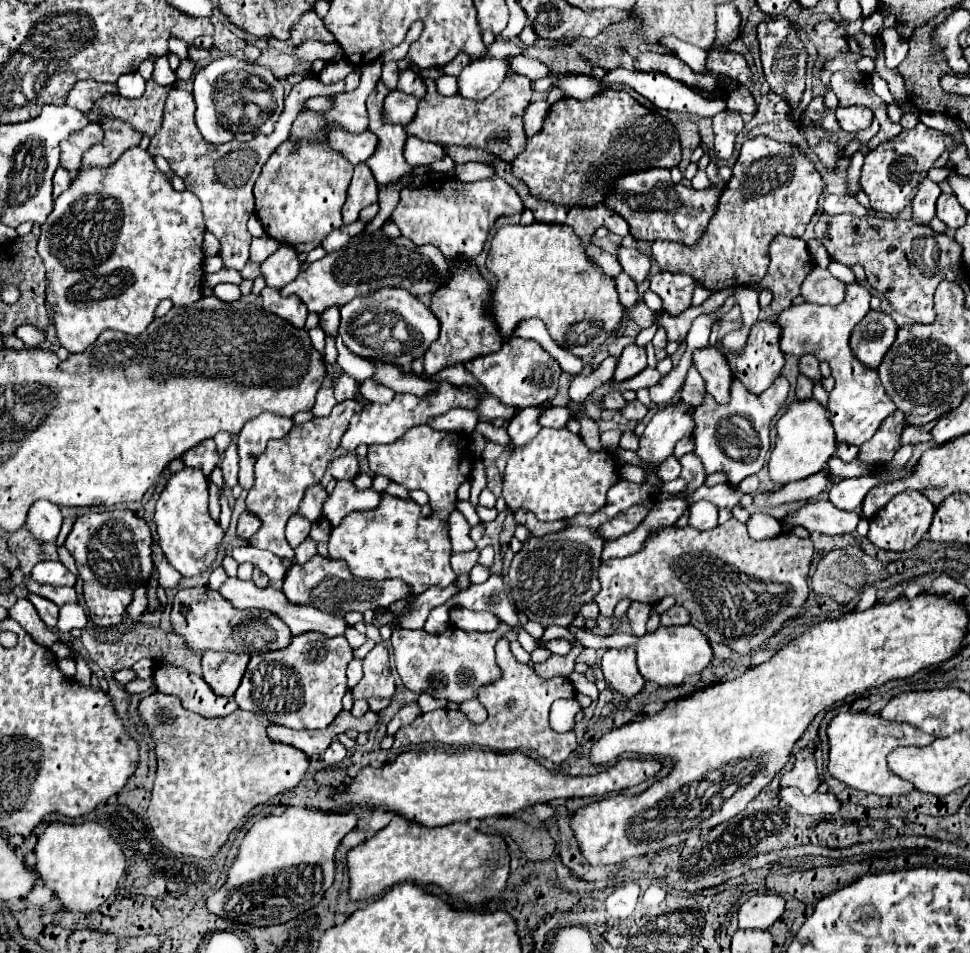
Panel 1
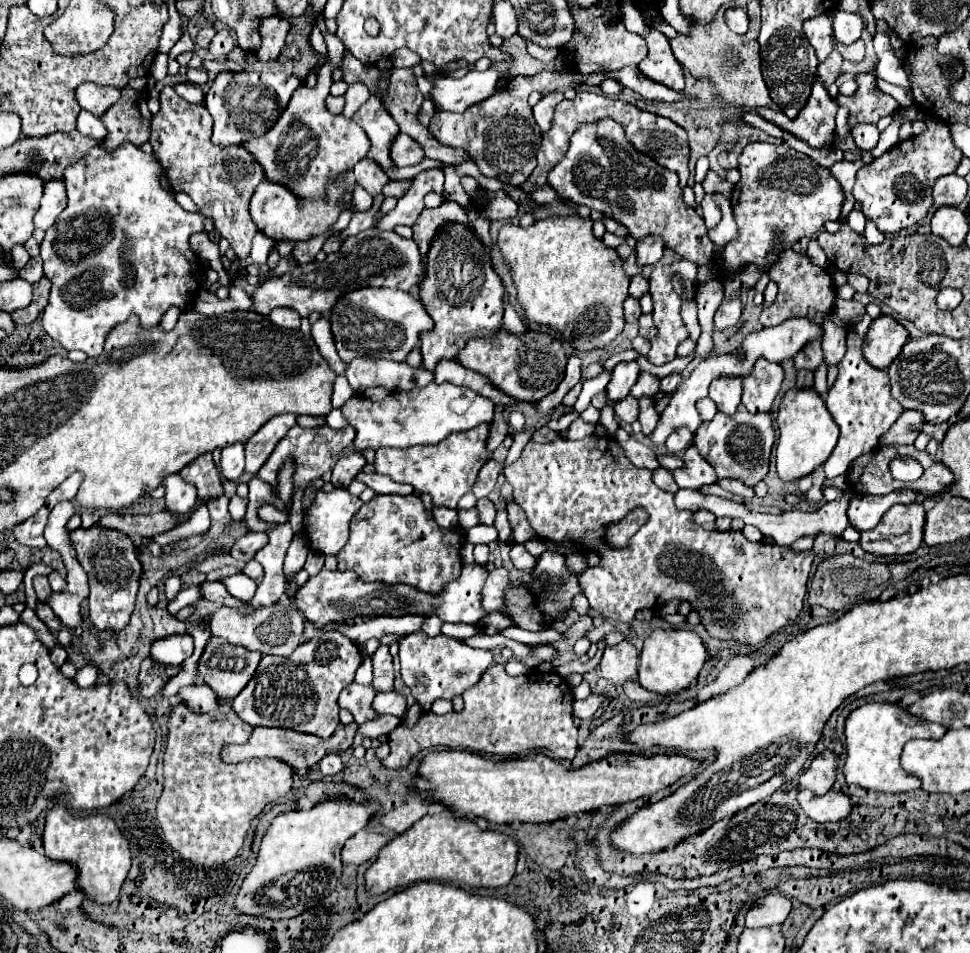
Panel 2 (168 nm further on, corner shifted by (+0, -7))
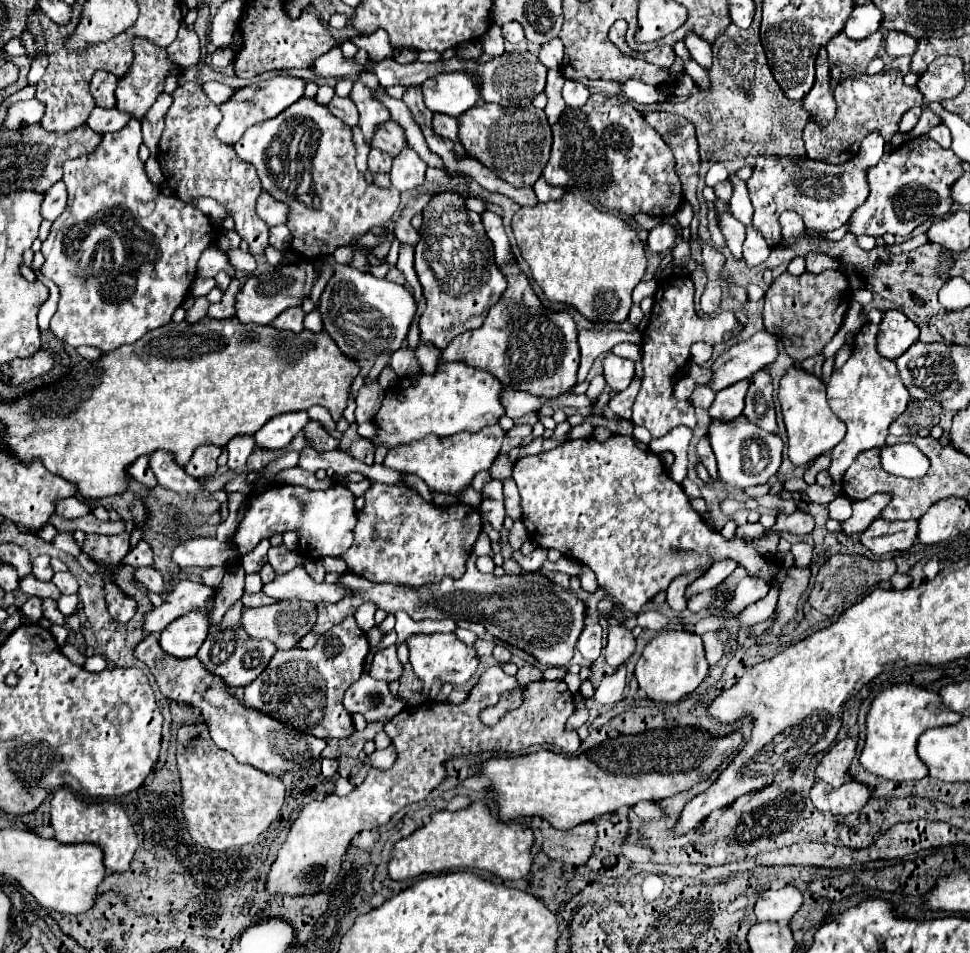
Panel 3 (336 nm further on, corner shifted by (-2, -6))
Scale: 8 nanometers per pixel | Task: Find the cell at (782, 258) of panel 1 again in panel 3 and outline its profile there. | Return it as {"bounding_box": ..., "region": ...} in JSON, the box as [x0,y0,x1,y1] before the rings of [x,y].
{"bounding_box":[764,270,852,362],"region":[[[826,270],[820,274],[804,272],[800,276],[782,272],[766,292],[764,300],[764,328],[782,338],[784,348],[794,362],[802,362],[820,354],[838,332],[848,310],[848,302],[852,300],[852,290],[846,274],[840,270]]]}

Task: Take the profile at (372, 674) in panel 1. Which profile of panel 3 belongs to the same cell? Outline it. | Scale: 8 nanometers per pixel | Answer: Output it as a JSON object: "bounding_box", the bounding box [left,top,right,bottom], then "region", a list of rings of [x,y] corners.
{"bounding_box":[370,646,402,682],"region":[[[388,646],[388,648],[374,654],[374,660],[370,666],[372,678],[394,682],[400,678],[400,674],[402,674],[402,664],[396,658],[396,646]]]}

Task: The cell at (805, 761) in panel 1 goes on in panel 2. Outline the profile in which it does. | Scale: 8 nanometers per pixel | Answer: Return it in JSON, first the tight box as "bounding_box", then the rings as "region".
{"bounding_box":[800,749,838,795],"region":[[[828,749],[822,751],[812,759],[810,767],[800,777],[800,789],[810,789],[816,791],[818,795],[828,793],[836,781],[836,767],[838,767],[838,755]]]}

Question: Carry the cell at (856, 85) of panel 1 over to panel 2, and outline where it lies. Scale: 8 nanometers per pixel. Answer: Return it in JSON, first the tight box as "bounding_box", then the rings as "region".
{"bounding_box":[836,73,898,127],"region":[[[862,73],[858,75],[858,91],[850,97],[838,93],[836,103],[848,109],[848,127],[854,127],[858,123],[872,123],[876,125],[882,117],[890,115],[892,111],[898,109],[898,103],[882,93],[876,85],[876,77],[872,73]]]}

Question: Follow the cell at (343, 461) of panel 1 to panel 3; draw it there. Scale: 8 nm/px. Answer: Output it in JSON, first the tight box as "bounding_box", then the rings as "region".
{"bounding_box":[350,438,374,464],"region":[[[358,438],[350,446],[350,456],[366,464],[374,464],[374,446],[366,438]]]}

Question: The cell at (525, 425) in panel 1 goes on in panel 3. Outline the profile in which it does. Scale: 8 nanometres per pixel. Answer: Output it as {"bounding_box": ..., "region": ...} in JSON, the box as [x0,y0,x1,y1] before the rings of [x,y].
{"bounding_box":[578,330,642,382],"region":[[[582,330],[578,334],[578,344],[580,344],[580,368],[578,368],[578,382],[584,382],[588,376],[588,370],[592,362],[596,360],[598,354],[610,350],[612,346],[620,342],[632,342],[638,344],[642,340],[642,334],[636,332],[592,332],[592,330]]]}

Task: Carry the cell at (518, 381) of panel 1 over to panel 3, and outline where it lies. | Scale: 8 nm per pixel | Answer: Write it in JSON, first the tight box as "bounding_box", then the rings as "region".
{"bounding_box":[442,266,580,398],"region":[[[518,266],[504,270],[504,274],[508,278],[508,288],[494,310],[488,312],[486,322],[478,330],[456,336],[442,352],[442,358],[446,362],[462,360],[472,368],[482,368],[514,390],[524,390],[542,398],[560,396],[576,382],[580,362],[576,324],[568,312],[546,310]]]}

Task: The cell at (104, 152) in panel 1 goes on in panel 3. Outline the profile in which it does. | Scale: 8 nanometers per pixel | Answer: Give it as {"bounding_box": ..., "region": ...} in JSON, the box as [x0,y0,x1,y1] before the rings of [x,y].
{"bounding_box":[116,38,182,120],"region":[[[136,38],[134,40],[132,68],[126,74],[126,78],[122,78],[118,82],[118,88],[116,88],[116,108],[126,110],[136,120],[142,120],[146,116],[146,112],[150,110],[150,106],[156,102],[156,96],[164,90],[164,78],[172,68],[178,68],[182,72],[180,66],[176,66],[168,60],[164,48],[158,48],[158,46],[154,46],[152,42],[148,42],[144,38]]]}

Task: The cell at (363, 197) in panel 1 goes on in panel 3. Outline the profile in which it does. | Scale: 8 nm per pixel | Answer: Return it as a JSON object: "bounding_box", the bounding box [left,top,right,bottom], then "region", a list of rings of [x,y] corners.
{"bounding_box":[368,148,392,174],"region":[[[374,148],[370,150],[370,154],[368,154],[368,170],[372,174],[380,174],[380,172],[388,174],[390,172],[390,166],[392,166],[390,154],[386,154],[382,150],[374,150]]]}

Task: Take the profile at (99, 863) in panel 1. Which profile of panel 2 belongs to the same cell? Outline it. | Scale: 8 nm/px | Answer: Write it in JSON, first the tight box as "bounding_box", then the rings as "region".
{"bounding_box":[42,803,132,903],"region":[[[56,803],[46,815],[46,829],[42,835],[46,855],[56,861],[70,861],[78,871],[78,885],[88,899],[96,903],[112,903],[118,899],[120,887],[130,871],[132,853],[126,837],[108,815],[72,815],[62,803]]]}

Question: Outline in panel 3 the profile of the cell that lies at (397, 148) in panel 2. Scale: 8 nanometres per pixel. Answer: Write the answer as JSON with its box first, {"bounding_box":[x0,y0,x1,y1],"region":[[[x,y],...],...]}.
{"bounding_box":[372,120,408,158],"region":[[[394,120],[380,124],[372,138],[372,148],[380,148],[380,150],[388,152],[392,158],[396,158],[406,146],[408,146],[408,142],[404,136],[404,128]]]}

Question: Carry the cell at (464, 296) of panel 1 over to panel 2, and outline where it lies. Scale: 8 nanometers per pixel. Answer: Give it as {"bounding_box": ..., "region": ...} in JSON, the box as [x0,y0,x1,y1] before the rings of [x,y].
{"bounding_box":[418,223,502,371],"region":[[[446,223],[438,229],[426,255],[426,273],[418,289],[420,299],[434,321],[434,329],[420,335],[422,361],[428,371],[434,371],[434,365],[440,359],[454,359],[470,337],[480,335],[482,331],[484,337],[492,337],[494,329],[502,327],[502,281],[492,269],[490,255],[482,241],[462,223]]]}

